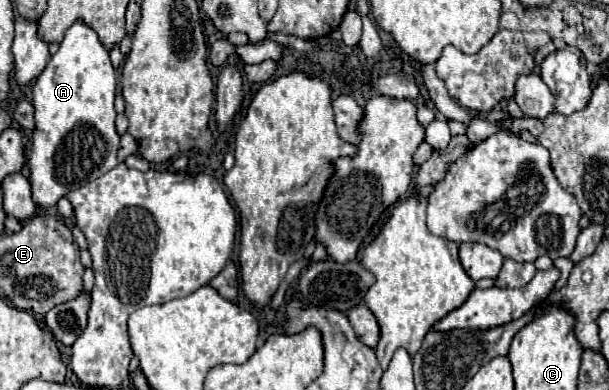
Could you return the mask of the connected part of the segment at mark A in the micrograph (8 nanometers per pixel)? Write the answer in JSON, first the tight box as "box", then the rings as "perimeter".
{"box":[29,23,119,209],"perimeter":[[[83,23],[67,29],[59,51],[33,85],[35,131],[31,137],[29,183],[39,209],[51,209],[73,189],[119,165],[119,133],[115,129],[115,71],[97,33]]]}

